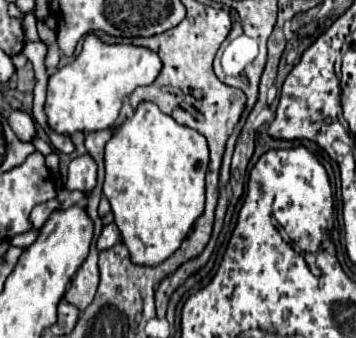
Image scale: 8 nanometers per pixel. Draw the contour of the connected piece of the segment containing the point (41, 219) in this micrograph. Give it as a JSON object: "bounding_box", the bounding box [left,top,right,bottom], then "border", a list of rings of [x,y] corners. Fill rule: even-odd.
{"bounding_box":[29,200,59,230],"border":[[[49,200],[49,202],[37,204],[37,206],[31,210],[31,216],[29,216],[31,228],[33,228],[33,230],[39,230],[39,228],[45,224],[45,220],[49,218],[49,214],[51,214],[55,208],[59,208],[59,200]]]}

